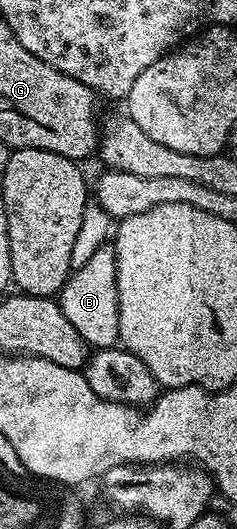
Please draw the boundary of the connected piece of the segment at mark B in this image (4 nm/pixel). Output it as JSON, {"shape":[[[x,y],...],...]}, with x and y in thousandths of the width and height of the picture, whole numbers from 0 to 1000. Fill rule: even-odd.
{"shape":[[[443,463],[405,473],[354,501],[295,514],[236,571],[262,582],[270,599],[304,612],[304,622],[338,629],[367,658],[473,656],[502,647],[498,637],[498,541],[489,539],[489,493],[481,469]]]}

